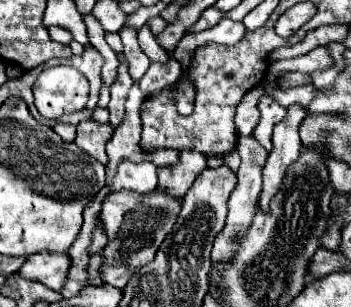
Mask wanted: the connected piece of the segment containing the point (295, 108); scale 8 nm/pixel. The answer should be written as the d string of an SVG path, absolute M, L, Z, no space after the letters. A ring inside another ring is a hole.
M290 105L288 115L284 121L280 121L274 127L272 135L272 151L268 155L266 167L262 171L264 175L264 189L260 193L260 209L270 215L270 199L278 193L282 187L282 179L288 171L288 167L298 159L300 155L300 137L298 137L298 127L302 119L306 117L306 111L300 105Z

